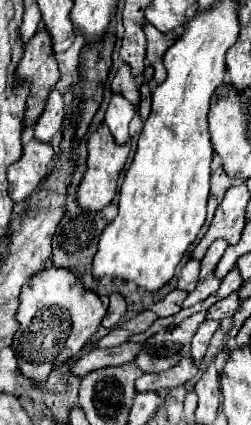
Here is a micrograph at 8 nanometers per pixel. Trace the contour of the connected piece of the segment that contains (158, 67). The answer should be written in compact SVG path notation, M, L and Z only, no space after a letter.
M145 24L145 36L147 36L147 64L155 68L155 82L161 84L165 80L165 66L163 66L163 54L175 44L175 34L161 34L151 24Z

